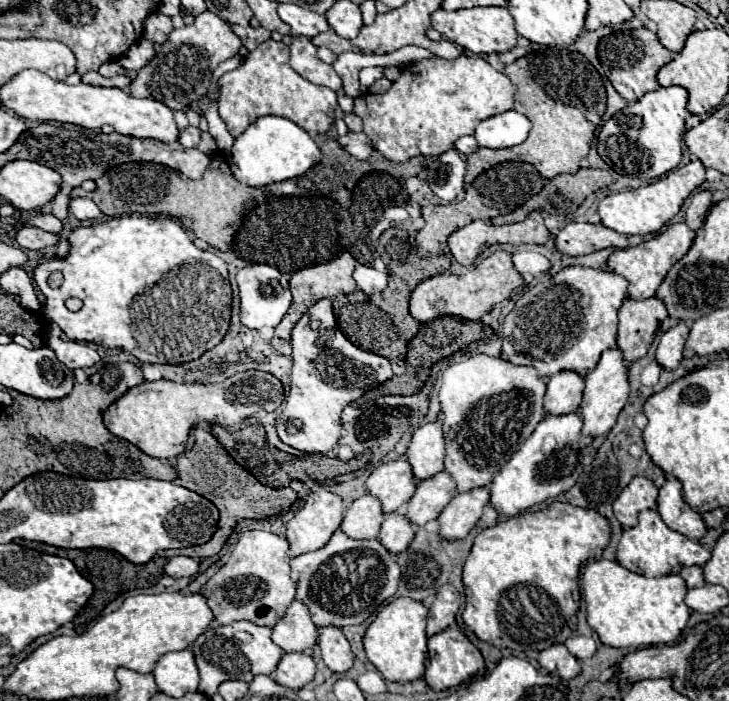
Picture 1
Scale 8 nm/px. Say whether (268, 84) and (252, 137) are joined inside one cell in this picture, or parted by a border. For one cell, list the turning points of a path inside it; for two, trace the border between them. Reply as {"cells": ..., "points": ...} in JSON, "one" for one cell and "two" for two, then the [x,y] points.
{"cells":"two","points":[[235,138],[242,135],[256,119],[266,115],[290,119],[290,121],[296,123],[298,127],[302,127],[304,131],[307,131],[314,137]]}

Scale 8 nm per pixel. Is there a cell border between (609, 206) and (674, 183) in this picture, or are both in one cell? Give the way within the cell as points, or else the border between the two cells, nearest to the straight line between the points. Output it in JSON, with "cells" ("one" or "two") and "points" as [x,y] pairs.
{"cells":"one","points":[[643,197]]}

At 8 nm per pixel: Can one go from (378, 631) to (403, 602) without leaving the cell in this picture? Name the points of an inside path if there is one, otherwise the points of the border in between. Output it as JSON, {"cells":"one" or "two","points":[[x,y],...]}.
{"cells":"one","points":[[397,622]]}

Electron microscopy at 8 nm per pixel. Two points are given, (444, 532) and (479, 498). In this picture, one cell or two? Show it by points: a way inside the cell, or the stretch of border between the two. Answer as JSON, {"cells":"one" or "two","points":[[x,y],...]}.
{"cells":"one","points":[[465,517]]}

